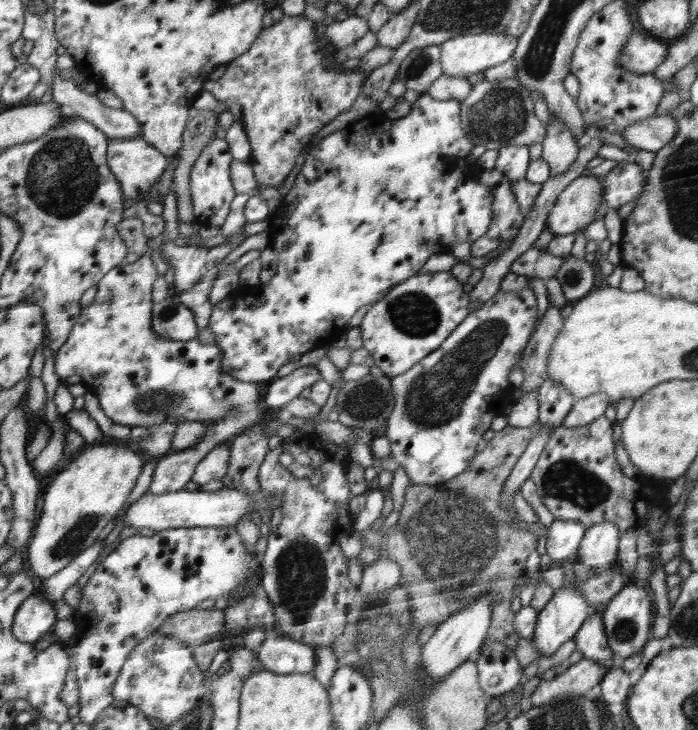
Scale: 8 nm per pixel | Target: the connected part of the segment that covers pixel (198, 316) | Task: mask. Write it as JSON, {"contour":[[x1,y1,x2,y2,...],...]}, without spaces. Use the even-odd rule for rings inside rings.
{"contour":[[200,279,198,284,185,290,179,297,179,303,187,306,195,316,198,332,202,331,208,325,212,314,212,303,210,303,210,292,212,282]]}

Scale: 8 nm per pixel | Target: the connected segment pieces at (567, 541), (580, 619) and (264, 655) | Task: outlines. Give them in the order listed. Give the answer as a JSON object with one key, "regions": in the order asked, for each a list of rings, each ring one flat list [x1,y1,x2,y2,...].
{"regions":[[[556,519,547,530,546,554,555,566,566,566,579,551,586,528,578,521]],[[562,584,540,611,534,627,532,644,540,657,552,656,564,642,574,638,592,610,596,610,595,607,586,602,578,588]],[[268,631,264,642,254,650,258,660,266,671,274,673,303,673,312,675,315,672,316,651,312,645,292,638,278,637,273,631]]]}

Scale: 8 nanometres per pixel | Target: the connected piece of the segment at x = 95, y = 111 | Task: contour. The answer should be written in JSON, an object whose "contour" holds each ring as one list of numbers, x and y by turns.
{"contour":[[60,70,54,71,52,84,53,101,69,106,74,116,88,120,97,125,109,139,126,139,142,136,142,127,136,117,124,109,114,109,105,106,97,97,76,87,74,80,60,76]]}

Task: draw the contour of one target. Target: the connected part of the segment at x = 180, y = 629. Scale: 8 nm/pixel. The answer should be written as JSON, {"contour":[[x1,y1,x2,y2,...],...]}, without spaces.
{"contour":[[190,609,170,616,157,630,170,637,178,637,195,647,212,641,212,638,222,630,222,626,222,610]]}

